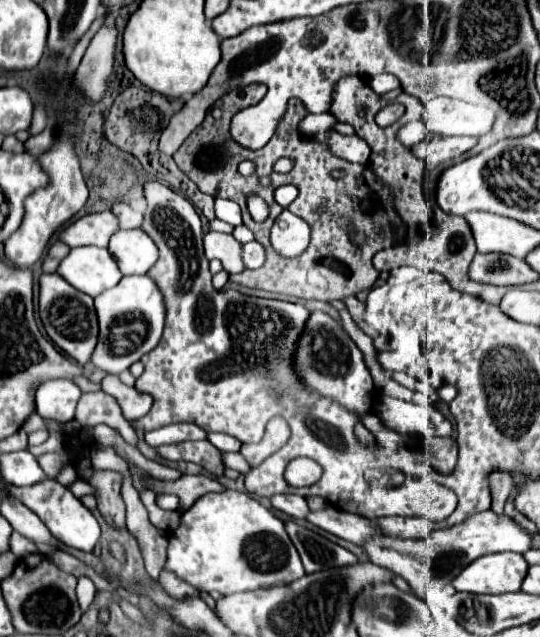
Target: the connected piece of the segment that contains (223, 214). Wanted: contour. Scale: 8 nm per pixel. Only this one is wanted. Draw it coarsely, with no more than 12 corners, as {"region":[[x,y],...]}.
{"region":[[215,199],[217,219],[237,227],[241,209],[235,201]]}

